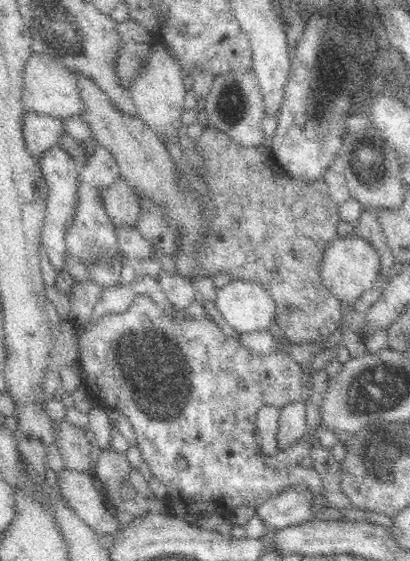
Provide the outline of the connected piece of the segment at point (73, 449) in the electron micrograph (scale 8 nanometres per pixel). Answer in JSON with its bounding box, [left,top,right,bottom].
[57,421,94,473]

